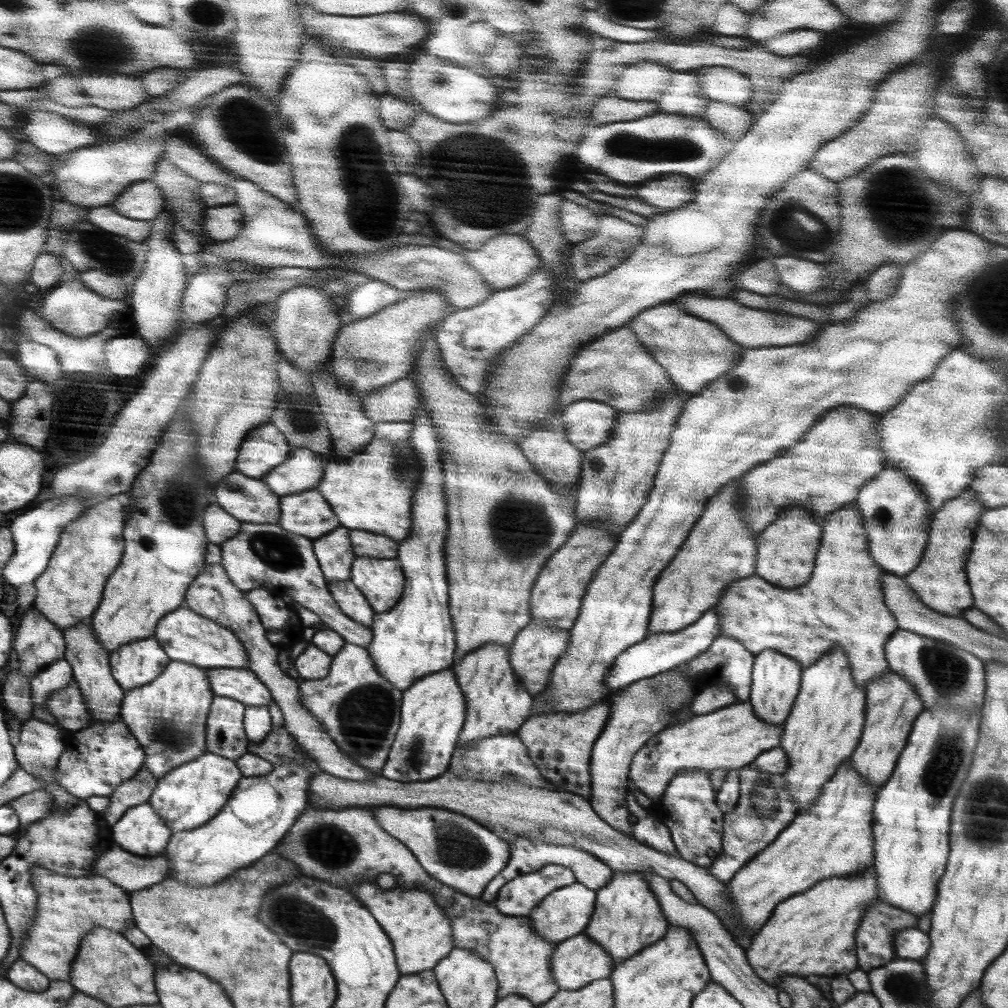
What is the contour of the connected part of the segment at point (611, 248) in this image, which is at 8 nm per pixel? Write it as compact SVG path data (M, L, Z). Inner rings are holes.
M601 216L601 227L590 237L574 243L571 272L578 280L588 281L612 272L618 264L624 263L641 246L646 236L646 227L641 227L614 216Z

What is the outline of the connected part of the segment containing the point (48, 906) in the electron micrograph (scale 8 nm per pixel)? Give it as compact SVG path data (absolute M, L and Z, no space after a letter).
M34 867L34 884L38 888L38 918L34 919L34 927L30 927L30 934L26 943L22 943L22 957L45 972L52 980L72 982L74 975L74 961L82 950L82 939L94 931L96 927L108 927L124 933L130 924L137 925L132 904L132 894L126 888L114 884L106 876L75 877L58 874L46 867Z

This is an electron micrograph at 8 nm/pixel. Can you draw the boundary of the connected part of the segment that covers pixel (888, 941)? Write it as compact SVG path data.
M881 900L872 907L866 908L865 916L860 922L861 926L857 927L856 932L857 959L860 968L869 971L892 963L897 957L897 932L905 931L906 928L917 928L918 920L919 917L914 915L914 913L888 905Z

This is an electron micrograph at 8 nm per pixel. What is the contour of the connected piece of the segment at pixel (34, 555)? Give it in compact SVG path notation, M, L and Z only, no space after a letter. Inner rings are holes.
M78 496L52 498L46 504L42 504L40 508L25 511L18 516L10 526L14 532L14 540L17 541L17 551L10 564L6 565L2 571L7 582L15 588L20 588L24 584L36 584L38 578L50 568L50 560L54 558L62 535L66 532L66 527L74 524L76 519L80 519L82 515L86 515L86 512L96 502L96 500L78 498Z

